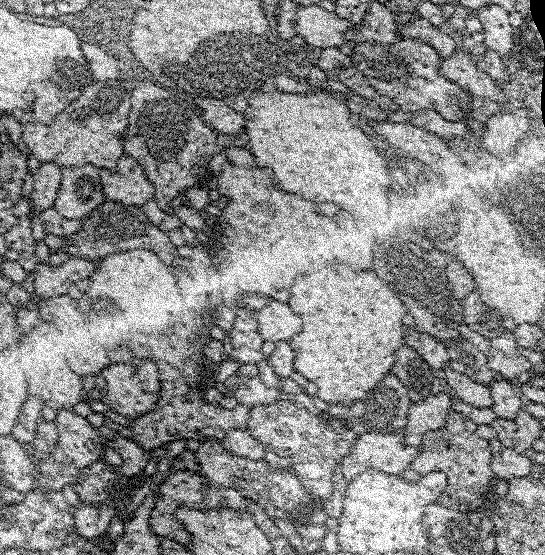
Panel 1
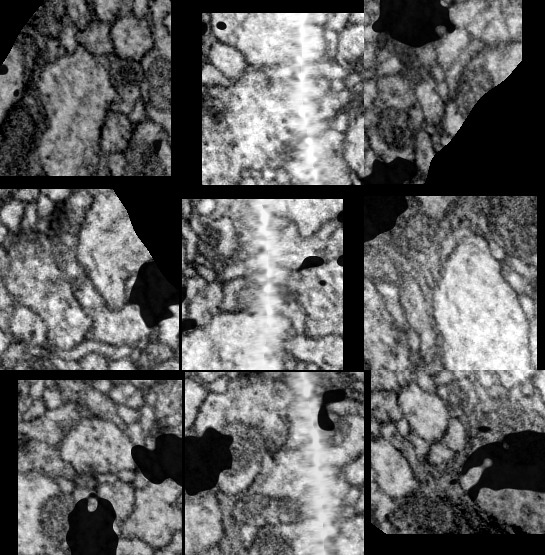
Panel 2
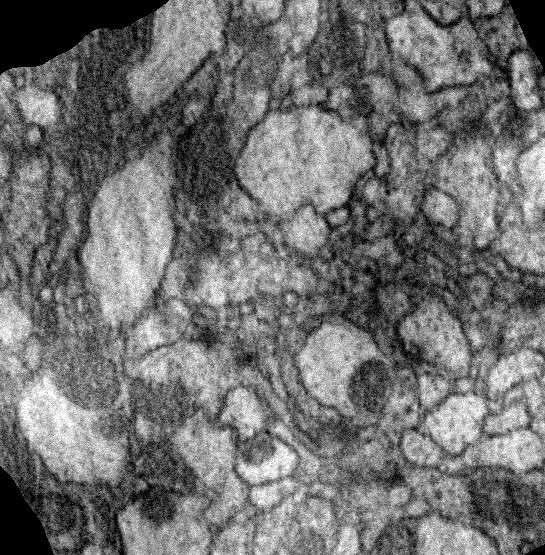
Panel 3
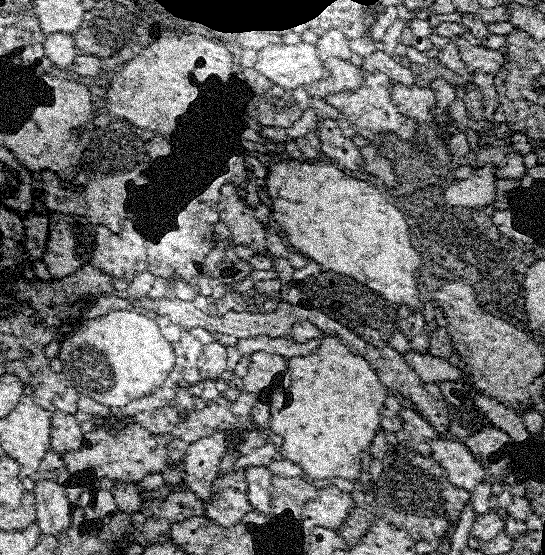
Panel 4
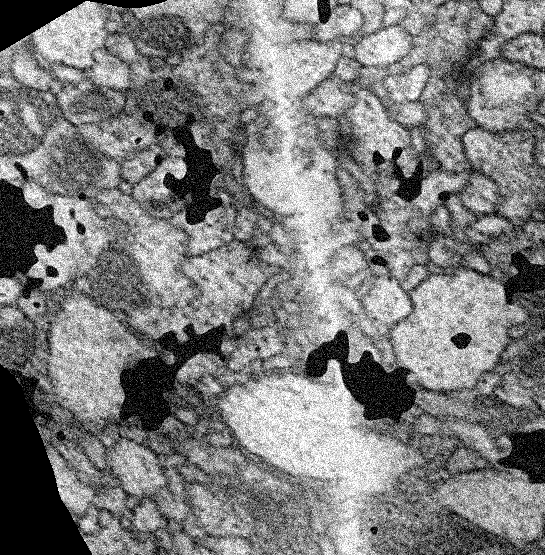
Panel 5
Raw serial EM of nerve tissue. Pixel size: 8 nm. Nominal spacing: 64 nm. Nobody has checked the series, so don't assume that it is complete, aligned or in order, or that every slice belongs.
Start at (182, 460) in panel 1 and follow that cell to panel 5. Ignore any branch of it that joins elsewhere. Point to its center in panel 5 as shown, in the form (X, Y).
(410, 114)

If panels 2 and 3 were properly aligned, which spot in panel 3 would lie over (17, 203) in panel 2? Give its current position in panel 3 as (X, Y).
(484, 97)

